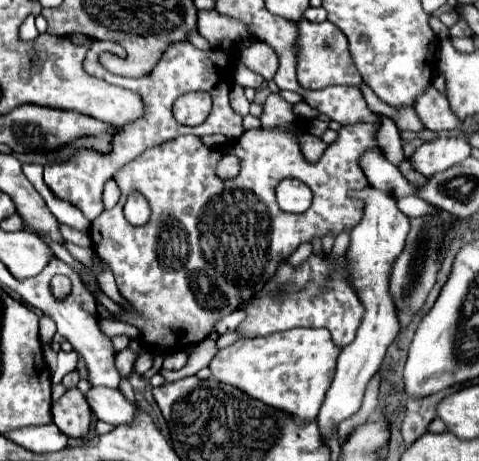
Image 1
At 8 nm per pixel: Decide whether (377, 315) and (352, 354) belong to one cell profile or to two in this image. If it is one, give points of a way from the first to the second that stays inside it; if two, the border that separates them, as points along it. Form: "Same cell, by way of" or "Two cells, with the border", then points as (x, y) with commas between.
Same cell, by way of (375, 336)

